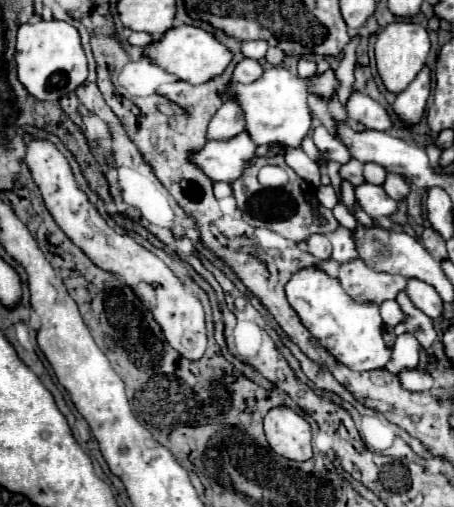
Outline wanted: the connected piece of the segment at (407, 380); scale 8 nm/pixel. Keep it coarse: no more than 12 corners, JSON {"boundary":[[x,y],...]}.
{"boundary":[[401,370],[401,388],[409,392],[429,390],[433,378],[421,370]]}

